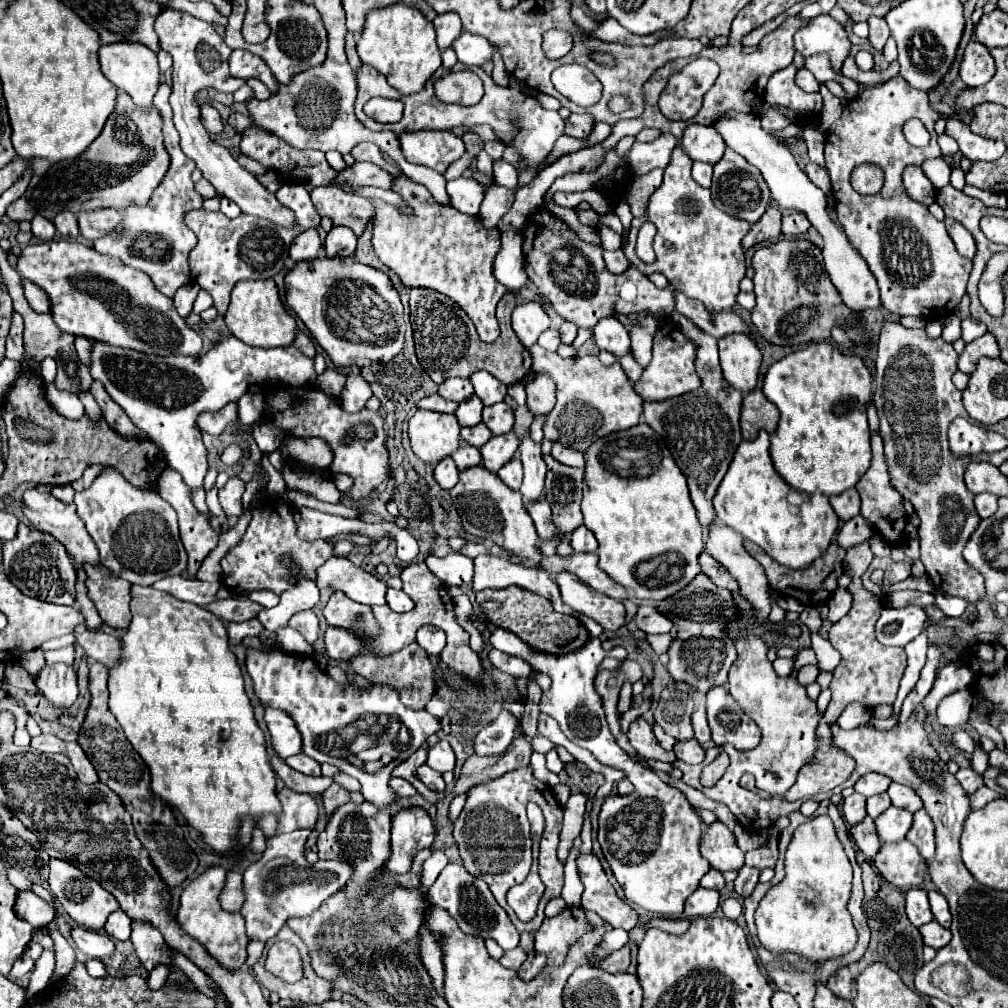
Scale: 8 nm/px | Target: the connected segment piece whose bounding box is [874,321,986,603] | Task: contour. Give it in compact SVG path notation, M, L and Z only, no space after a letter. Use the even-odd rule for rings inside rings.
M890 321L890 323L884 323L882 327L882 333L880 333L880 339L876 343L876 385L874 385L874 403L878 407L878 417L880 417L880 435L884 439L884 457L886 457L886 463L888 463L888 471L892 475L892 485L902 493L904 499L908 499L914 507L916 507L916 513L918 517L922 519L920 523L920 529L918 529L918 535L920 535L920 549L922 549L922 557L920 561L924 563L926 567L926 573L930 577L930 581L934 583L934 587L938 591L942 591L944 595L952 595L952 597L960 597L968 603L976 603L980 599L984 599L986 595L985 584L982 583L982 575L974 569L970 569L970 565L962 559L962 549L964 545L968 543L968 537L976 531L978 523L980 523L980 517L976 513L976 507L974 507L974 495L966 489L964 485L964 469L968 467L969 457L954 458L948 453L948 439L946 439L946 431L948 431L948 425L952 419L956 417L968 417L964 405L962 405L962 391L958 391L952 383L952 375L958 371L958 353L954 351L952 345L944 343L942 339L936 339L936 341L930 341L926 337L926 331L924 329L906 329L902 327L900 323L896 321Z

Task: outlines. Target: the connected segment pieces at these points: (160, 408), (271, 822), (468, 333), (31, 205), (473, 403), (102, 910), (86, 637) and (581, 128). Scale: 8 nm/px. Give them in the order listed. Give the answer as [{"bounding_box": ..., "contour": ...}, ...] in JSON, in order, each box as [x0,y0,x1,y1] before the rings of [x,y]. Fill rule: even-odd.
[{"bounding_box":[108,337,316,517],"contour":[[[224,337],[220,343],[216,343],[206,355],[200,357],[184,357],[184,355],[168,355],[168,357],[158,357],[158,355],[148,355],[148,353],[140,353],[140,351],[132,351],[132,349],[124,349],[124,351],[112,351],[112,355],[108,355],[108,387],[112,387],[112,399],[126,411],[126,415],[130,417],[130,421],[140,427],[142,431],[148,433],[150,441],[164,453],[166,463],[176,469],[184,483],[188,487],[192,487],[192,499],[196,509],[208,517],[208,507],[204,501],[204,475],[208,471],[208,449],[204,447],[202,439],[200,439],[200,427],[196,423],[198,415],[204,411],[216,413],[220,411],[224,405],[230,402],[237,402],[242,393],[248,391],[248,387],[256,381],[264,383],[264,381],[280,381],[280,385],[312,385],[312,381],[316,379],[316,371],[314,371],[314,361],[304,357],[298,349],[290,347],[276,347],[276,349],[254,349],[248,347],[246,343],[242,343],[236,337]],[[118,365],[122,365],[120,369],[120,379],[122,383],[114,383],[118,377]]]},{"bounding_box":[258,789,318,837],"contour":[[[290,789],[278,791],[278,799],[282,803],[280,815],[264,815],[260,817],[258,825],[266,837],[296,831],[296,829],[312,829],[318,819],[316,801],[310,795],[296,793]]]},{"bounding_box":[410,289,532,385],"contour":[[[412,289],[410,291],[410,323],[414,329],[414,343],[418,361],[428,371],[434,383],[442,383],[448,377],[470,377],[472,373],[484,369],[500,379],[504,385],[520,383],[532,367],[532,357],[528,349],[522,347],[516,333],[510,325],[510,313],[516,307],[514,293],[506,293],[498,303],[498,323],[500,323],[500,337],[494,343],[484,343],[471,319],[466,313],[448,297],[438,295],[436,291],[428,289]]]},{"bounding_box":[6,91,170,223],"contour":[[[120,91],[116,109],[90,149],[76,159],[52,165],[44,175],[34,175],[26,193],[8,205],[6,217],[16,223],[30,221],[34,215],[42,215],[52,221],[60,211],[66,209],[78,215],[82,211],[102,207],[124,211],[128,205],[146,205],[152,191],[164,179],[168,165],[170,157],[164,149],[162,117],[158,109],[154,109],[154,105],[148,109],[138,107],[128,93]]]},{"bounding_box":[456,395,482,427],"contour":[[[472,395],[470,399],[466,399],[466,401],[462,401],[460,405],[458,405],[458,409],[456,409],[456,417],[458,417],[458,423],[462,425],[462,427],[474,427],[476,423],[480,423],[482,421],[482,401],[476,397],[476,395]]]},{"bounding_box":[48,859,118,931],"contour":[[[50,859],[50,879],[48,881],[50,881],[50,891],[54,893],[58,903],[64,907],[64,911],[78,925],[82,925],[86,929],[100,931],[104,927],[108,915],[118,909],[118,901],[112,897],[112,893],[108,893],[104,887],[100,887],[100,883],[86,877],[80,869],[76,869],[74,865],[70,865],[66,861]]]},{"bounding_box":[76,631,120,669],"contour":[[[78,631],[76,633],[76,643],[86,649],[86,655],[100,661],[108,669],[120,661],[120,639],[110,633],[88,633],[88,631]]]},{"bounding_box":[566,113,594,139],"contour":[[[572,113],[570,119],[566,119],[566,135],[570,137],[576,137],[576,139],[584,139],[594,127],[594,121],[592,121],[592,115],[576,115]]]}]

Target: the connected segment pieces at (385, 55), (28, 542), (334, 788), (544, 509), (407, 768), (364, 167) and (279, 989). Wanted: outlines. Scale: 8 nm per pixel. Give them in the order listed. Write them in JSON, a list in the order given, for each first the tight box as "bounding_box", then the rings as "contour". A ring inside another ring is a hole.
[{"bounding_box":[356,1,442,95],"contour":[[[402,1],[384,9],[374,9],[366,15],[366,25],[356,51],[364,65],[372,65],[376,71],[384,73],[388,85],[398,89],[402,95],[420,93],[420,89],[424,89],[424,81],[428,81],[442,65],[432,23],[426,21],[418,9],[408,7]]]},{"bounding_box":[4,523,76,605],"contour":[[[20,523],[16,537],[12,541],[4,541],[4,573],[28,597],[54,605],[74,605],[76,569],[72,567],[64,545],[50,533]]]},{"bounding_box":[322,783,364,817],"contour":[[[332,783],[332,785],[322,793],[322,805],[324,805],[324,811],[326,811],[328,817],[334,813],[336,807],[346,805],[346,803],[350,803],[350,801],[352,801],[352,803],[362,803],[364,799],[362,799],[360,793],[350,793],[350,791],[342,789],[342,787],[336,785],[336,783]]]},{"bounding_box":[526,499,560,539],"contour":[[[540,499],[536,503],[526,503],[526,509],[534,521],[536,533],[540,539],[552,539],[552,537],[560,537],[560,533],[556,533],[556,525],[552,521],[552,513],[550,513],[550,505],[546,503],[546,499]]]},{"bounding_box":[392,747,444,803],"contour":[[[422,747],[422,749],[418,749],[414,755],[410,755],[404,763],[400,763],[394,771],[392,771],[392,775],[394,777],[402,777],[402,779],[406,779],[406,781],[410,781],[414,787],[416,787],[416,791],[420,793],[420,795],[424,795],[428,801],[432,801],[432,803],[436,803],[444,793],[434,793],[434,791],[430,791],[430,789],[426,789],[424,787],[424,783],[418,779],[416,771],[418,767],[426,763],[428,751]]]},{"bounding_box":[338,163,394,189],"contour":[[[354,163],[350,169],[342,171],[338,181],[340,183],[350,183],[352,187],[362,187],[362,185],[376,185],[382,189],[392,189],[394,185],[392,173],[388,173],[386,169],[372,165],[372,163]]]},{"bounding_box":[252,959,332,1003],"contour":[[[260,959],[252,971],[254,971],[258,983],[264,985],[268,991],[278,993],[280,999],[294,999],[294,1001],[302,1001],[302,1003],[322,1003],[330,997],[332,985],[328,981],[320,979],[312,971],[310,965],[304,967],[304,975],[300,981],[286,983],[274,975],[266,975],[266,969],[262,963],[264,963],[264,959]]]}]

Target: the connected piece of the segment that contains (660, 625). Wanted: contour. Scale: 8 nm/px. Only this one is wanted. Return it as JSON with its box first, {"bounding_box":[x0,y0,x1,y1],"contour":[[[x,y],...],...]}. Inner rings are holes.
{"bounding_box":[636,605,672,635],"contour":[[[648,605],[638,607],[636,625],[646,635],[660,635],[660,633],[668,633],[672,629],[672,621],[666,619],[662,613],[658,613],[654,607],[648,607]]]}

